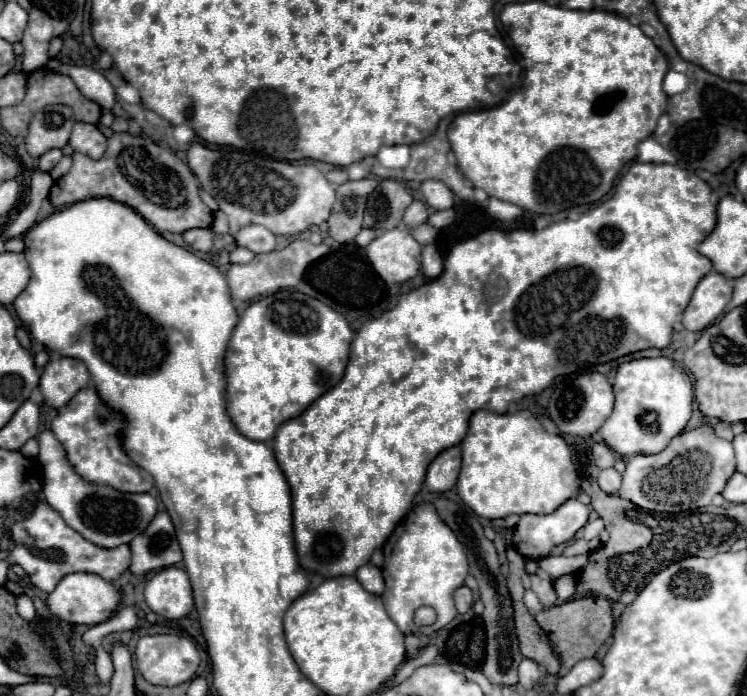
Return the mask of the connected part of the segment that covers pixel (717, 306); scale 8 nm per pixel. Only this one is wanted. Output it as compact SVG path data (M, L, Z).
M709 272L695 288L691 302L683 312L683 326L691 332L699 332L713 324L731 298L731 282L719 272Z

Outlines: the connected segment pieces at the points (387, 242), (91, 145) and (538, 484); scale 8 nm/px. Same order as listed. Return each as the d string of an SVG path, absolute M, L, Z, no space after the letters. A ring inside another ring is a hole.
M405 228L383 232L365 248L365 254L387 284L407 282L421 268L421 246Z
M75 122L73 134L69 138L69 146L73 148L73 152L81 152L81 154L97 160L99 156L103 156L105 148L107 148L107 138L99 132L99 128L95 124Z
M521 410L515 414L475 412L461 444L463 466L457 494L481 518L507 518L509 514L551 514L581 488L571 448L559 434L547 432L539 420Z

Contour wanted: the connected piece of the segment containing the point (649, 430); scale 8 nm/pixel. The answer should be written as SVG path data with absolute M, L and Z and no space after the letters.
M639 358L617 368L615 382L615 410L601 426L599 434L611 450L621 456L657 454L683 432L691 418L693 384L685 368L671 358Z

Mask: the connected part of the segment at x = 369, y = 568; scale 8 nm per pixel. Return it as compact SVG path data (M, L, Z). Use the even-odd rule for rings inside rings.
M365 564L363 568L359 568L355 578L363 584L363 588L367 592L373 592L373 594L381 594L383 592L383 576L381 576L381 570L377 566Z

